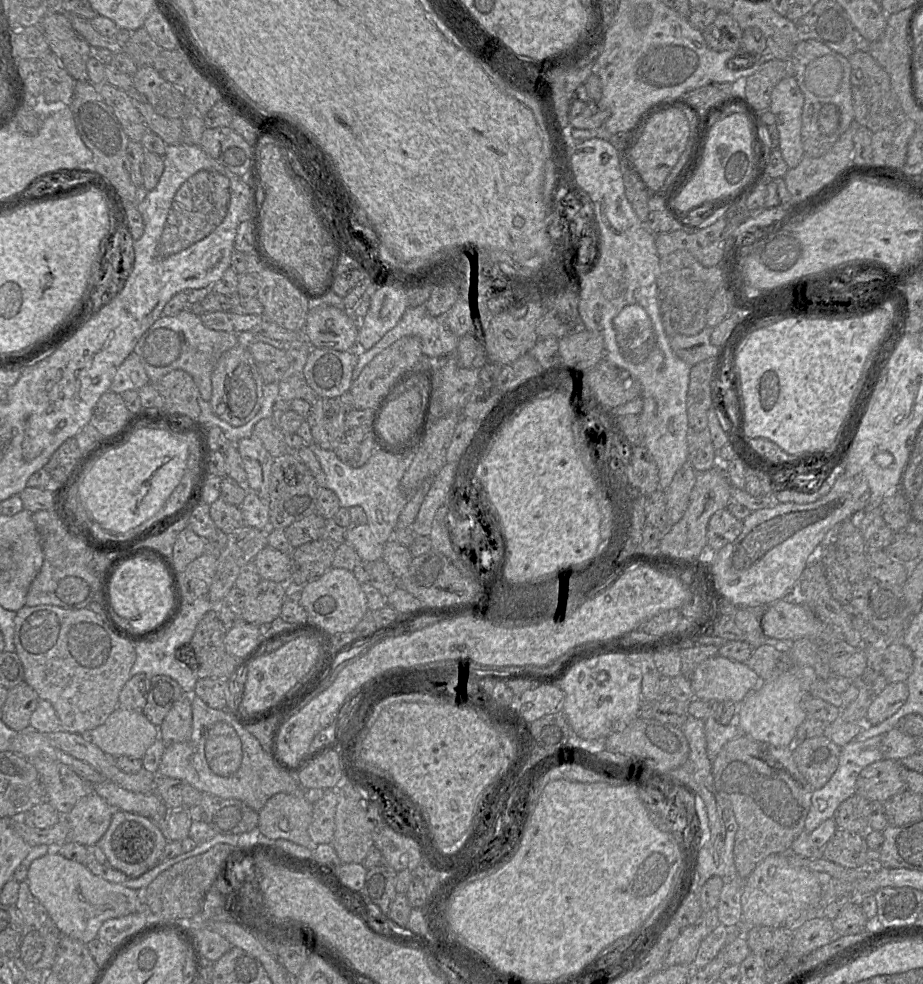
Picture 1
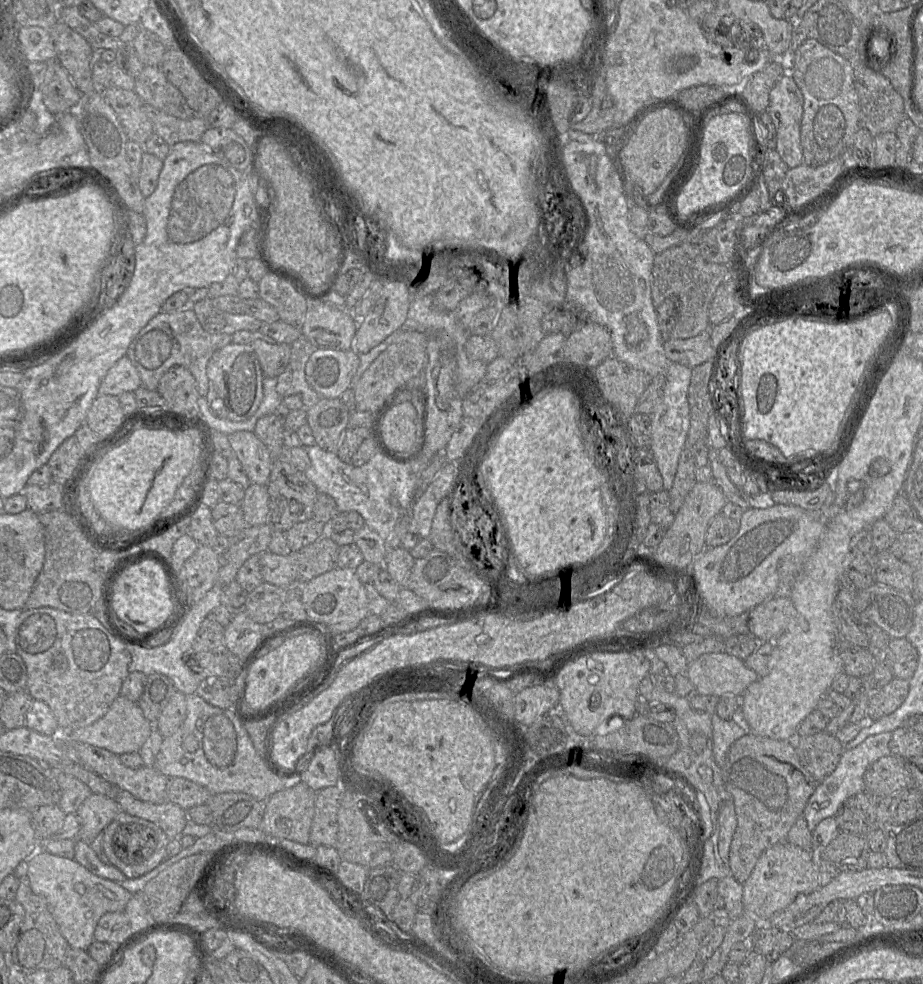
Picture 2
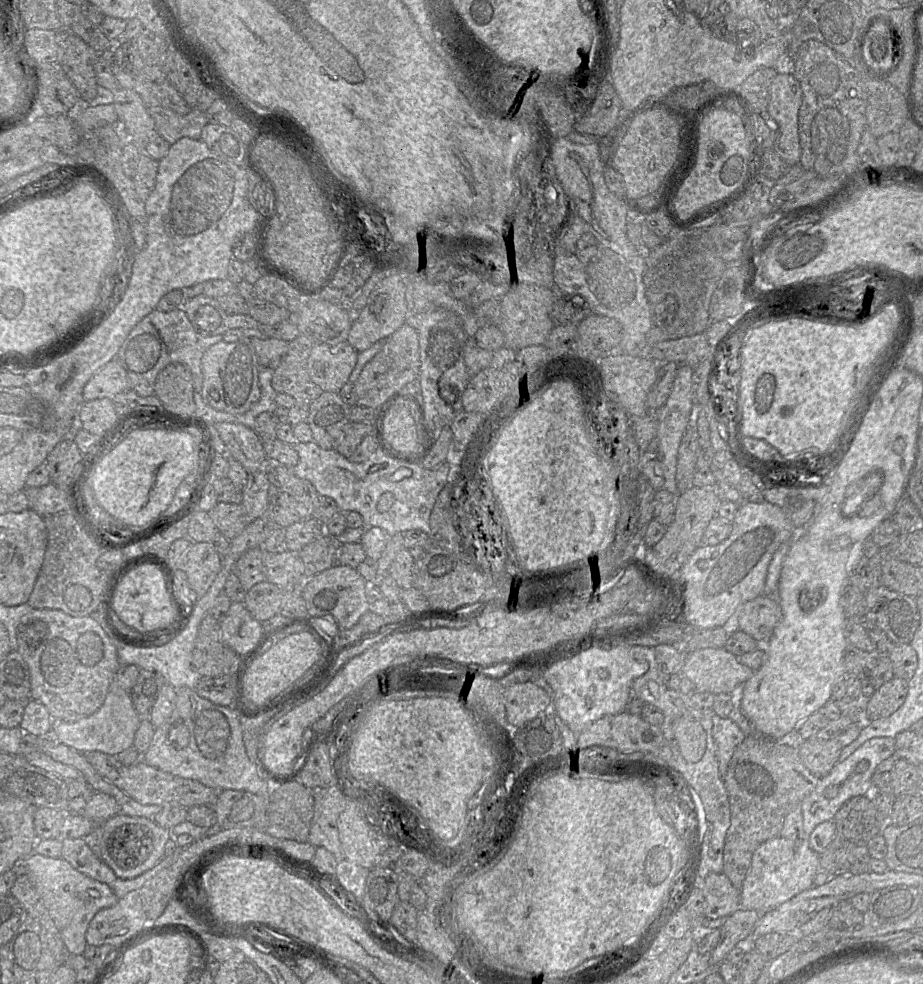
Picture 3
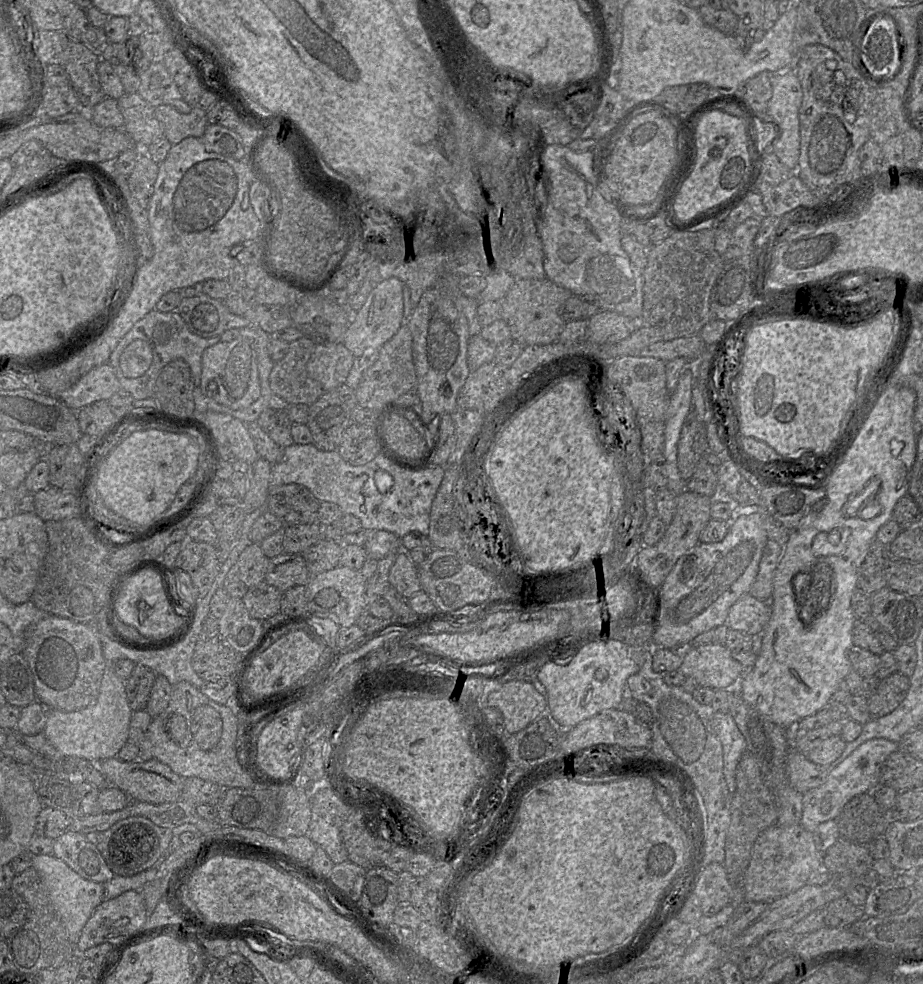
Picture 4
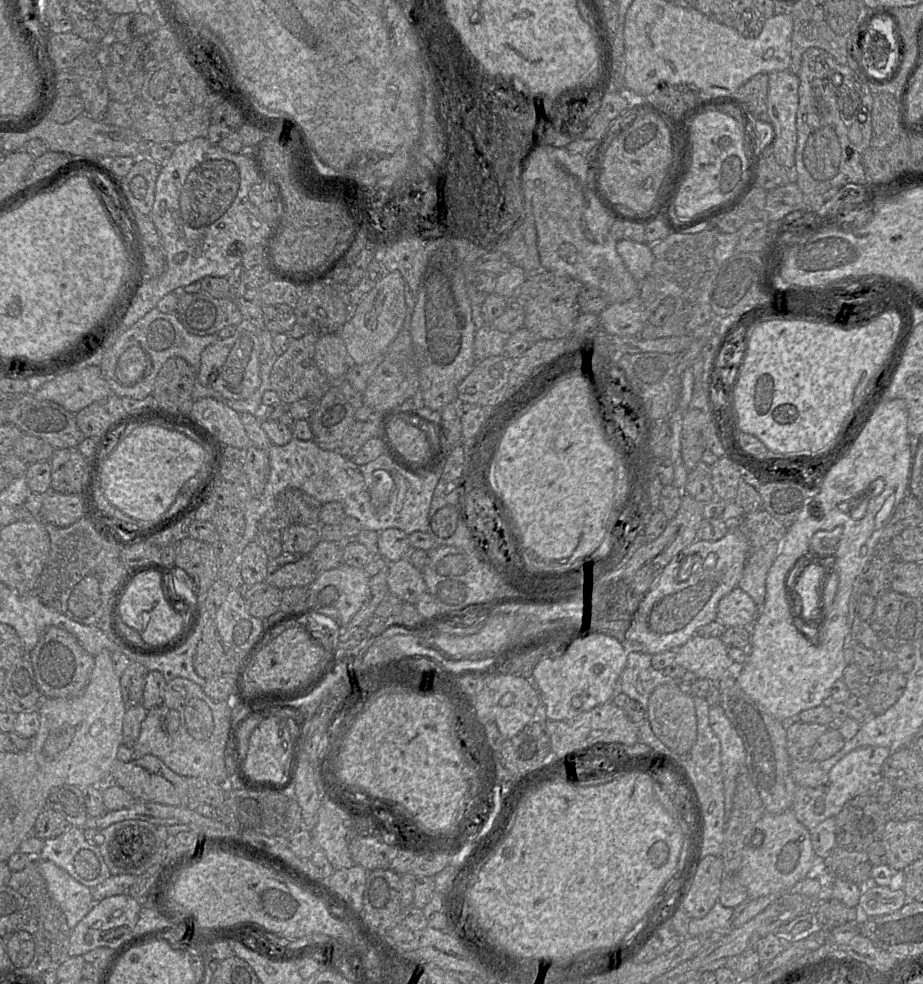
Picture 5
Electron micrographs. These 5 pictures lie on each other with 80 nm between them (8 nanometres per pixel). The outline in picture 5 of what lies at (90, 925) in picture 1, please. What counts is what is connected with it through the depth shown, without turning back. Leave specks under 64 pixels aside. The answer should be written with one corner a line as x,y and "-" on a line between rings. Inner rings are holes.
38,859
38,863
41,873
45,878
51,897
59,905
64,915
66,916
69,928
73,929
93,907
94,901
91,893
91,888
79,883
65,870
58,867
56,864
49,860

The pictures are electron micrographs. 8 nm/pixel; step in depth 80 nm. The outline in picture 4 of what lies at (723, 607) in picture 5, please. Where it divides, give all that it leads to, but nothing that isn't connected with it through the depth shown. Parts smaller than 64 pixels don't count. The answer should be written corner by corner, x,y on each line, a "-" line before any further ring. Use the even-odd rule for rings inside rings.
747,593
731,606
726,624
729,629
740,630
759,637
770,617
770,601
760,601

